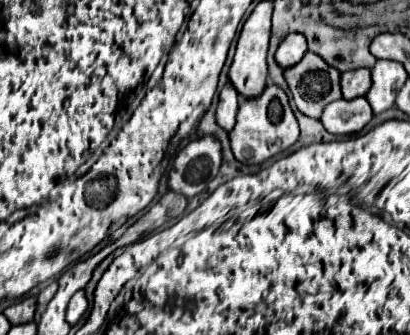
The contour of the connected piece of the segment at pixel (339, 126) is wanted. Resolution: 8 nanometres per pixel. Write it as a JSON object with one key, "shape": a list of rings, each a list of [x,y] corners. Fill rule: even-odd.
{"shape":[[[365,97],[339,99],[323,109],[321,123],[329,133],[351,135],[351,133],[359,133],[371,121],[371,117],[373,111]]]}

